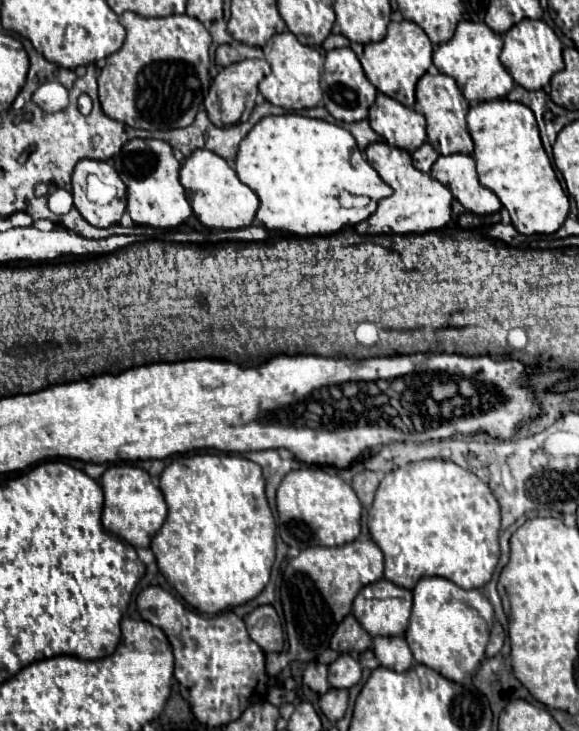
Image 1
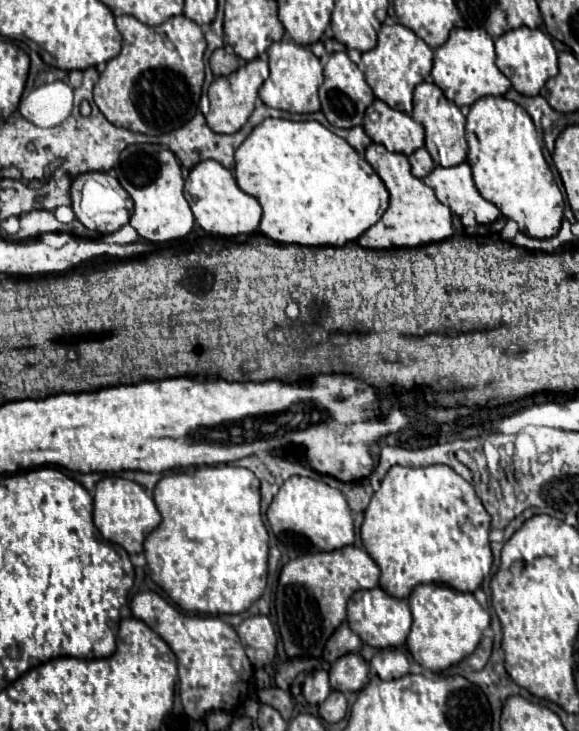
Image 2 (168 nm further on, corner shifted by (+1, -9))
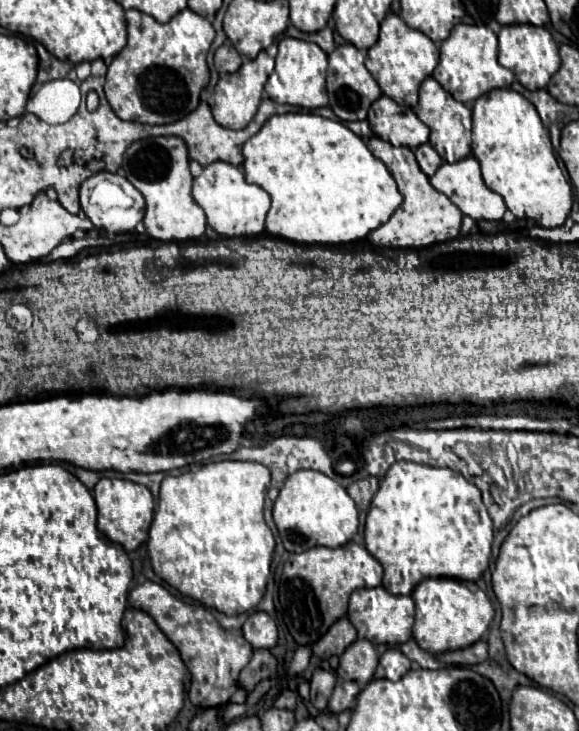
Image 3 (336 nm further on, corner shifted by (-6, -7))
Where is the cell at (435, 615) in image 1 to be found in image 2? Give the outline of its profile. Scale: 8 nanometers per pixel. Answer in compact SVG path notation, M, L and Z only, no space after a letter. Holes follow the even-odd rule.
M420 584L412 590L408 604L414 622L406 646L412 658L428 672L440 674L450 666L460 664L466 656L470 656L476 650L484 630L490 626L490 614L476 602L476 598L470 592L456 592L448 586Z

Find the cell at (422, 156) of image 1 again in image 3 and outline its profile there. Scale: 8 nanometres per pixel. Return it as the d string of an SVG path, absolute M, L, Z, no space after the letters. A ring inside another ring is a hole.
M423 144L415 150L415 156L417 156L417 162L421 166L421 170L427 174L427 176L433 176L435 170L441 166L441 158L439 154L433 150L431 144Z

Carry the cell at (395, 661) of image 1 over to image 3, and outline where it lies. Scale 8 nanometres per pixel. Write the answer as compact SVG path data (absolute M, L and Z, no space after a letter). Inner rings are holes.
M387 650L379 660L374 677L377 679L399 680L409 668L411 668L411 662L405 654L401 654L399 650Z

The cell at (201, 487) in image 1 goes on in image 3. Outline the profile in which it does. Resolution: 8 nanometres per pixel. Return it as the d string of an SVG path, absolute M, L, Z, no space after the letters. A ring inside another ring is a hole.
M237 460L203 464L197 472L185 472L179 476L167 474L161 482L157 512L147 540L147 552L155 574L181 594L227 616L243 614L255 608L265 594L275 548L275 538L263 520L263 502L269 482L271 474L265 466L259 466L259 462Z

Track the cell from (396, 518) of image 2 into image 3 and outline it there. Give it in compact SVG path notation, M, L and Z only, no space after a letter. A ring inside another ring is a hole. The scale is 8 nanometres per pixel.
M395 462L395 466L391 466L391 470L387 470L387 476L383 478L377 494L371 500L371 508L367 512L367 520L365 520L365 548L369 550L369 554L373 558L379 560L379 564L383 566L385 574L383 574L383 588L389 590L391 594L405 594L409 596L413 592L413 588L425 580L425 578L459 578L459 580L479 580L479 576L487 570L489 560L491 560L491 542L493 542L493 522L487 514L487 508L483 506L481 500L481 492L479 488L465 480L459 472L453 472L449 468L431 468L431 466L423 466L417 462Z

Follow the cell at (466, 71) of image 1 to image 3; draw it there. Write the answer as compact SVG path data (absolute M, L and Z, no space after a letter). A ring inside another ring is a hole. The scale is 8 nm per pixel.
M453 26L447 40L439 46L441 60L433 70L433 78L459 102L473 102L493 88L507 88L513 82L513 72L497 62L497 36L489 26Z

